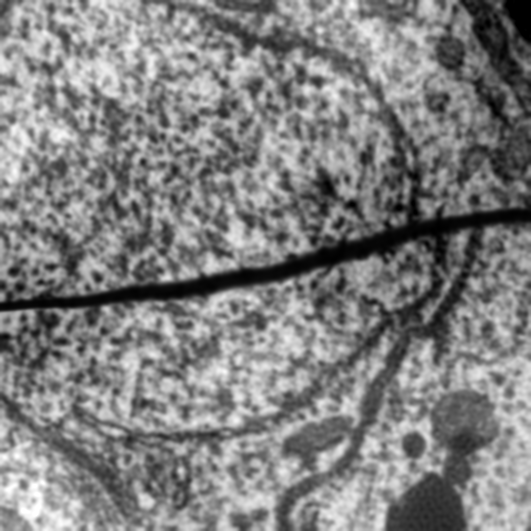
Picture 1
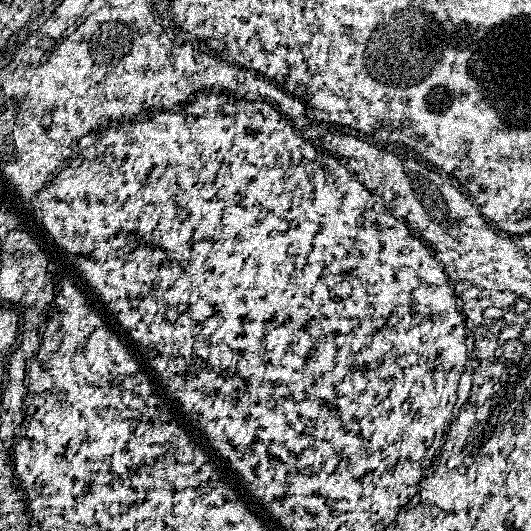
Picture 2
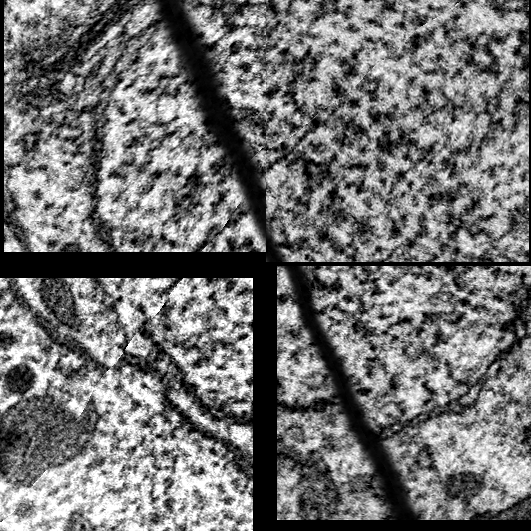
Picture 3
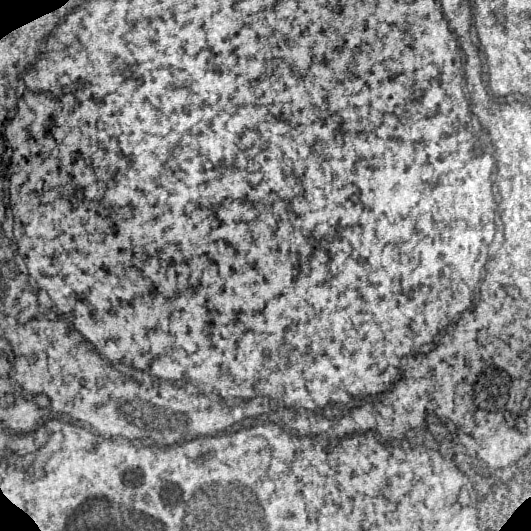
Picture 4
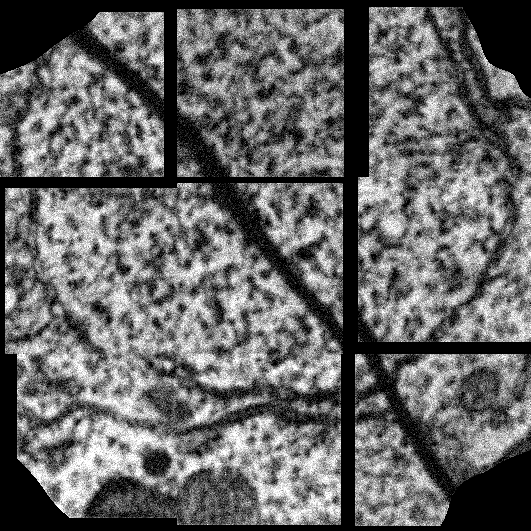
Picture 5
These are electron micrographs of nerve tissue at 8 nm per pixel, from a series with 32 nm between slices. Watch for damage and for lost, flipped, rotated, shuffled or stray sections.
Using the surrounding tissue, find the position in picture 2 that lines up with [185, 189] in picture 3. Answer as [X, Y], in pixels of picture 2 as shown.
[363, 272]

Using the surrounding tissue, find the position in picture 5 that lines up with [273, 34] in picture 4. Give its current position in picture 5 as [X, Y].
[244, 53]

